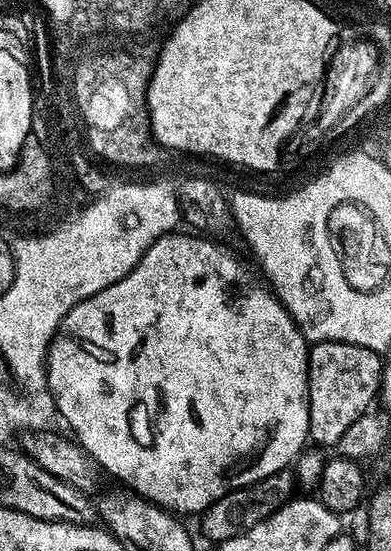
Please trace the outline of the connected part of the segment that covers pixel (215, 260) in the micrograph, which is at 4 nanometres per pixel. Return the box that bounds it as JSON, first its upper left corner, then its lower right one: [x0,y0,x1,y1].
[48,237,311,516]

